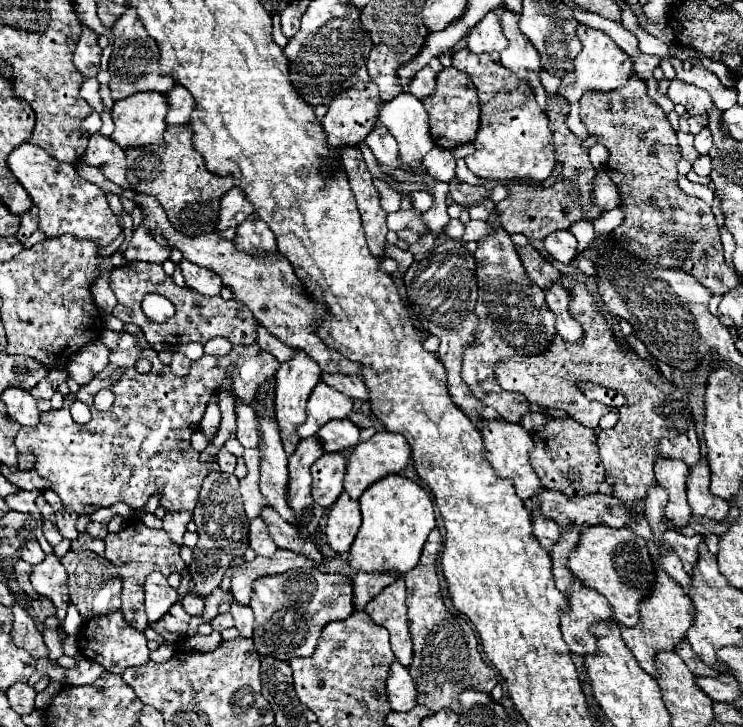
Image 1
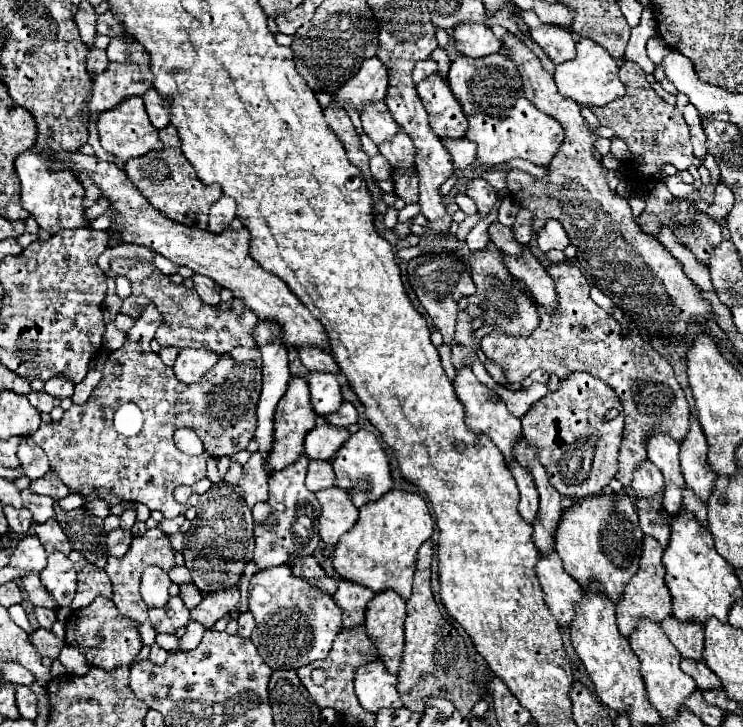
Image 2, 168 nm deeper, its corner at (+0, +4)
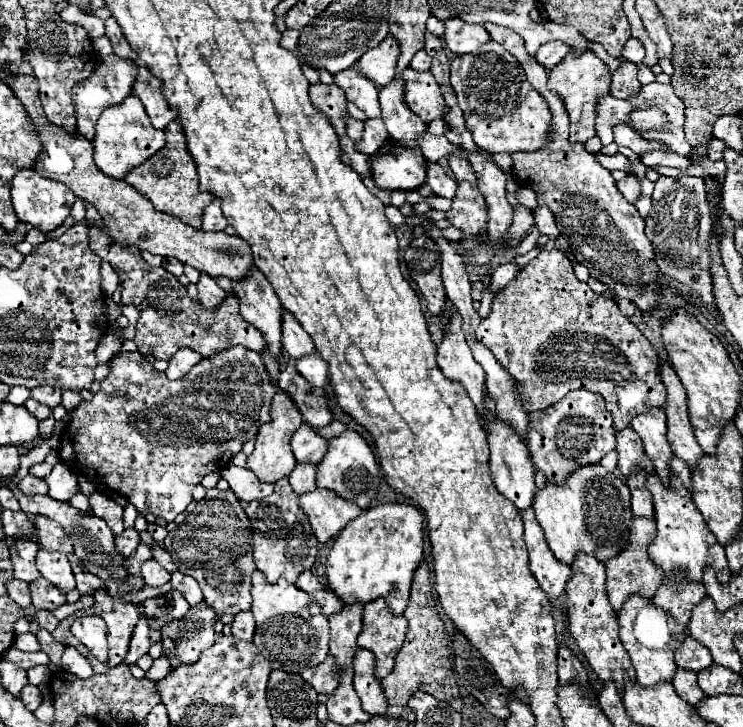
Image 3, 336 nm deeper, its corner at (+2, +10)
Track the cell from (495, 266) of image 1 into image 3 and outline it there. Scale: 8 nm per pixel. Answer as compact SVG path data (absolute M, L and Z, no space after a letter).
M448 155L448 165L456 177L456 181L468 181L476 187L476 177L474 177L474 171L472 167L468 165L468 161L460 155Z

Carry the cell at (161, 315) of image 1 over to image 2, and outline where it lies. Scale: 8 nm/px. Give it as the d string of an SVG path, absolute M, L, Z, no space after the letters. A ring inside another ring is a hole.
M146 303L142 315L134 321L134 327L126 333L124 345L122 345L118 351L112 351L112 353L110 353L110 357L108 357L108 361L106 361L106 365L104 365L104 369L102 369L102 375L104 375L104 377L102 377L102 381L96 385L96 389L92 391L90 399L88 399L84 405L72 405L72 407L64 413L64 417L62 417L60 421L48 421L48 423L42 421L40 429L38 429L36 433L30 435L30 437L34 439L34 443L38 443L38 445L44 449L44 453L48 455L48 459L50 459L50 471L56 473L72 493L82 495L82 499L84 499L82 509L86 509L86 505L88 505L90 501L96 501L96 499L108 501L108 505L116 505L116 503L122 503L122 501L138 501L138 503L148 505L150 511L156 509L156 511L160 511L164 517L172 519L172 517L184 513L186 509L190 509L190 507L194 507L194 505L198 503L198 495L194 493L186 505L180 505L180 503L174 499L172 491L174 491L178 485L196 485L196 483L207 473L206 457L208 457L208 455L212 455L212 457L232 455L232 453L236 453L236 451L240 451L240 449L246 449L246 447L248 447L248 441L254 437L254 407L256 407L256 403L258 403L258 395L260 395L260 387L262 387L262 359L260 359L258 347L254 347L254 349L236 347L236 349L224 353L224 355L220 357L220 361L218 361L198 383L184 385L184 383L180 383L180 381L174 377L174 371L172 371L168 365L164 365L156 353L150 351L150 341L152 341L156 329L160 327L162 317L164 317L164 315L158 311L158 307L156 307L154 303ZM116 361L120 361L120 363L124 365L124 371L122 371L120 379L114 379L112 375L108 375L108 363L116 363ZM182 427L188 427L188 429L192 429L192 431L198 433L198 437L204 441L206 455L202 455L202 457L190 457L190 455L178 451L178 447L174 445L174 439L172 439L172 437L174 437L174 431L176 431L176 429L182 429Z

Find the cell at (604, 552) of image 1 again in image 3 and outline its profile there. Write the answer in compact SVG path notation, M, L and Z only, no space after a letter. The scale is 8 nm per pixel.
M600 463L572 471L562 485L546 483L536 491L532 507L554 557L562 563L572 565L578 551L606 561L628 543L628 523L632 521L630 491L618 473L606 471Z

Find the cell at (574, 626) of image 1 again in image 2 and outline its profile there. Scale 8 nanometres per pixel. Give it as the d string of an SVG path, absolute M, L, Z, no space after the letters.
M540 555L536 575L544 587L544 601L560 627L568 627L574 619L574 605L582 601L582 587L562 567L562 559L554 555Z

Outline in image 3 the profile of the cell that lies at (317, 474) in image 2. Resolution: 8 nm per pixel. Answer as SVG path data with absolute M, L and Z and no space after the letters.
M296 465L294 471L288 475L290 487L296 495L304 495L316 489L316 465Z

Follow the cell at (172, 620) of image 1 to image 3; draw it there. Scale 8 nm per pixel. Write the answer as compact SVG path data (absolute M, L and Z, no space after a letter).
M168 591L164 595L146 599L142 605L144 605L150 629L160 629L162 625L174 619L182 619L190 609L188 601L178 591Z

